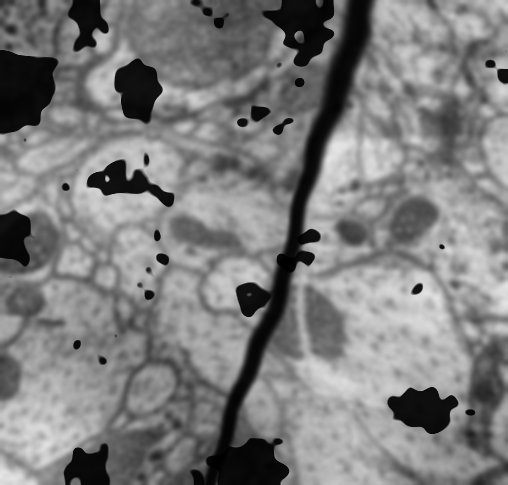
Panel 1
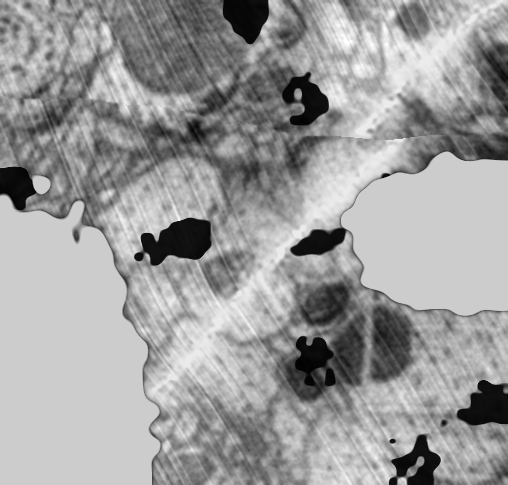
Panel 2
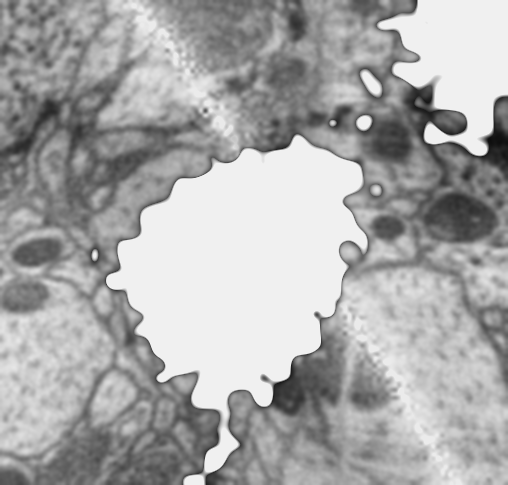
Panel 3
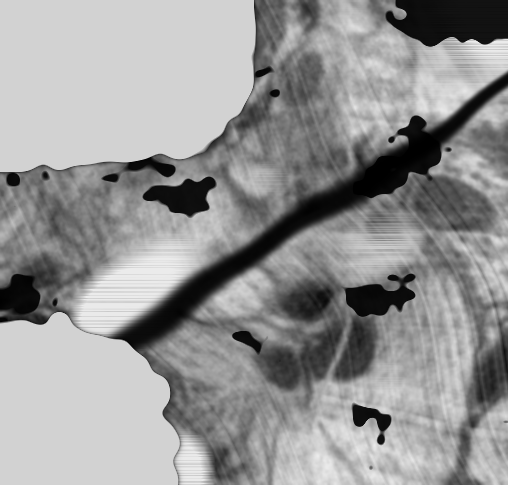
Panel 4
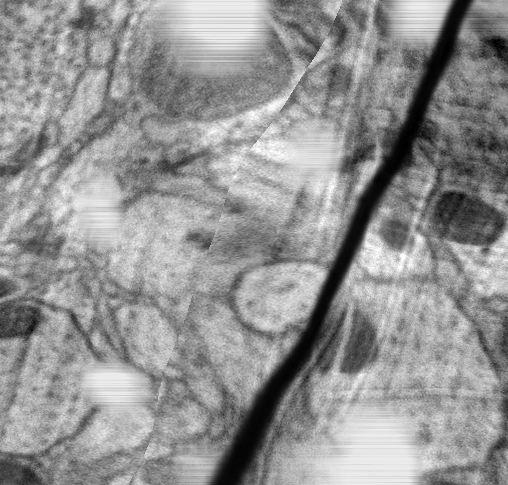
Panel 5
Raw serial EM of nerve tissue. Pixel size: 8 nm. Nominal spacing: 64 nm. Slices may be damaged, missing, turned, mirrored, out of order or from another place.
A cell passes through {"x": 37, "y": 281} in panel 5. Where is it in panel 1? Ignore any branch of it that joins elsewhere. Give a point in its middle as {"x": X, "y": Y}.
{"x": 73, "y": 260}

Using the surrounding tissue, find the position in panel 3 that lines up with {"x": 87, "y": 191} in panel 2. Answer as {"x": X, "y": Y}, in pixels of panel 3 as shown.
{"x": 68, "y": 197}

